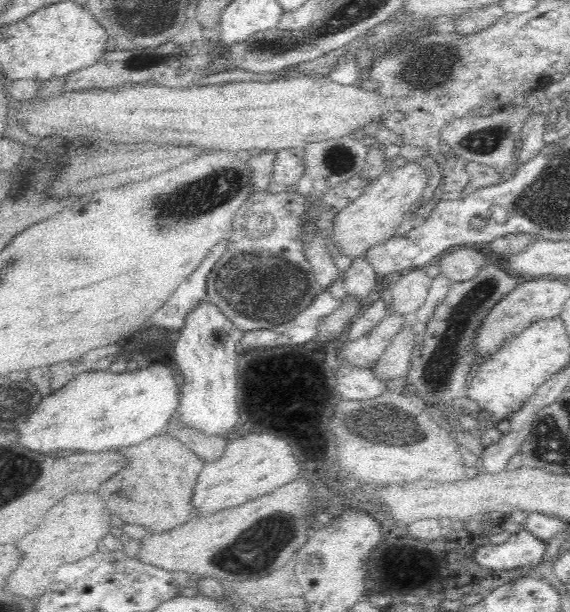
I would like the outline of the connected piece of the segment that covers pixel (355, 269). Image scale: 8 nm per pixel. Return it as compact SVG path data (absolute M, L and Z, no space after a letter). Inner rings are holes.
M362 255L353 259L352 265L345 270L344 287L349 295L370 297L374 295L376 272L372 264Z

